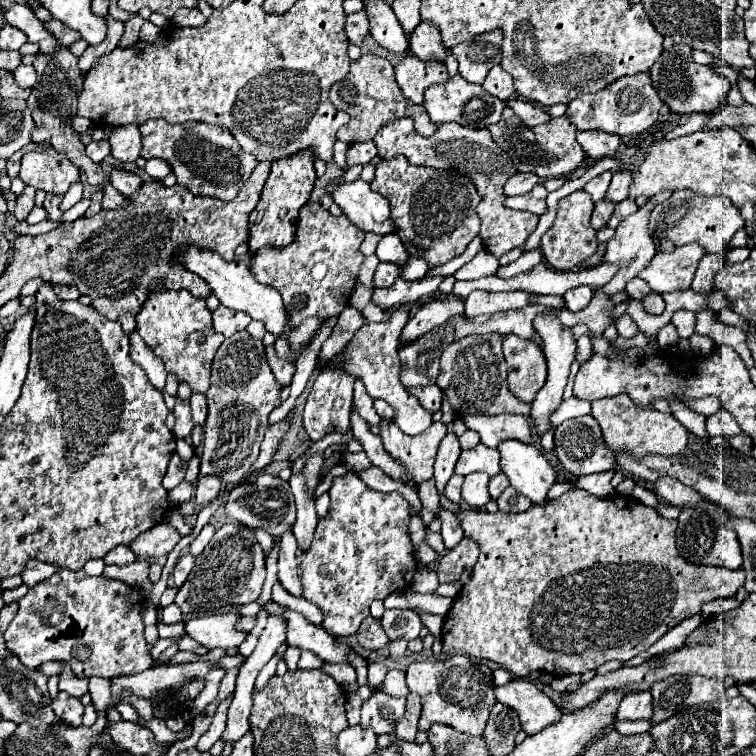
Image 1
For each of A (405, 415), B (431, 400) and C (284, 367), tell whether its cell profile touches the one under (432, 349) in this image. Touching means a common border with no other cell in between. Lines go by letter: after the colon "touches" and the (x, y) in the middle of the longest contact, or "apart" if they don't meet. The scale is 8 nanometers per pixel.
A: touches (401, 367)
B: touches (421, 386)
C: apart

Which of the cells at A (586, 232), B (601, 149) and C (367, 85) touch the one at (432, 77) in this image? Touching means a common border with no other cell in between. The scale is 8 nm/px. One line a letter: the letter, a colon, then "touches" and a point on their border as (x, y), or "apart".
A: apart
B: apart
C: touches (402, 90)

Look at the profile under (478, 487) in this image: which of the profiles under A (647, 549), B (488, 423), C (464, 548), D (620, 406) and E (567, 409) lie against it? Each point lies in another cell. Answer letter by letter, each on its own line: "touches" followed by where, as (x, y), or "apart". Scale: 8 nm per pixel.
A: touches (472, 508)
B: apart
C: apart
D: apart
E: apart

